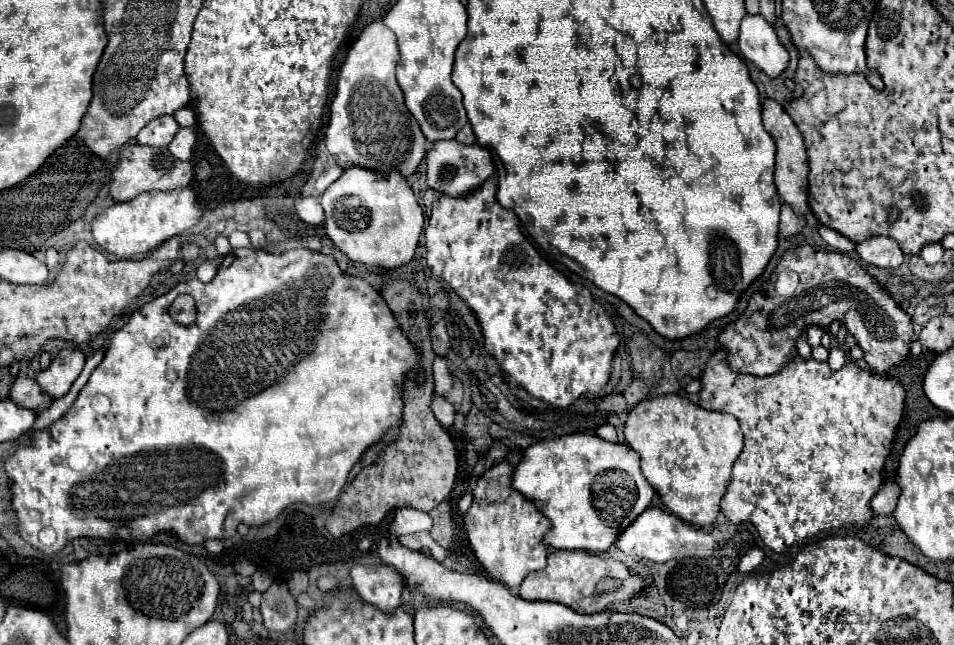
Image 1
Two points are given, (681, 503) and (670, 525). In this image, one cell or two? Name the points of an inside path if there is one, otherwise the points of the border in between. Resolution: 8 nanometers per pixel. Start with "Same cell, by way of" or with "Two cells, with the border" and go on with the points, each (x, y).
Two cells, with the border (667, 510), (670, 511), (672, 514), (678, 516), (680, 520), (683, 520), (688, 524), (694, 525), (695, 527), (708, 529)

